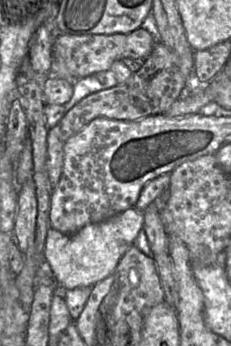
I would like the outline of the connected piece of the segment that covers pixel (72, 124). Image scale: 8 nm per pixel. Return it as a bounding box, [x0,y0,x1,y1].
[46,41,187,188]

